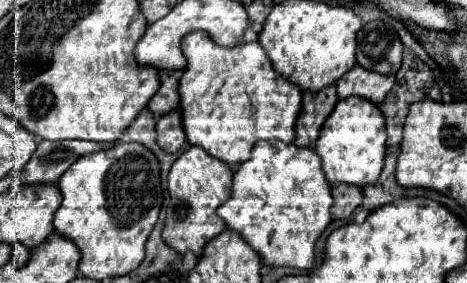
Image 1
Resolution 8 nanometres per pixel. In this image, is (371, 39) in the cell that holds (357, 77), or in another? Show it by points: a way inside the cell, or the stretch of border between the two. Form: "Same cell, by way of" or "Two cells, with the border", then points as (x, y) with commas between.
Two cells, with the border (357, 63), (360, 66), (367, 68), (368, 70), (373, 70), (379, 72), (380, 74), (395, 75)

